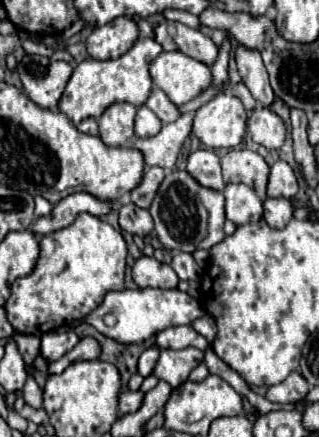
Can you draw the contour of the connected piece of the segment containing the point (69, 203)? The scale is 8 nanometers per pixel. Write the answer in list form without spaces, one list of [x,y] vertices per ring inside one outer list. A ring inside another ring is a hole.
[[[75,192],[75,194],[61,198],[47,216],[39,216],[31,224],[31,232],[41,238],[45,234],[51,234],[55,230],[69,226],[77,218],[77,214],[81,214],[81,212],[89,212],[93,216],[103,216],[111,208],[113,208],[113,202],[95,200],[95,196],[91,196],[87,192]]]

